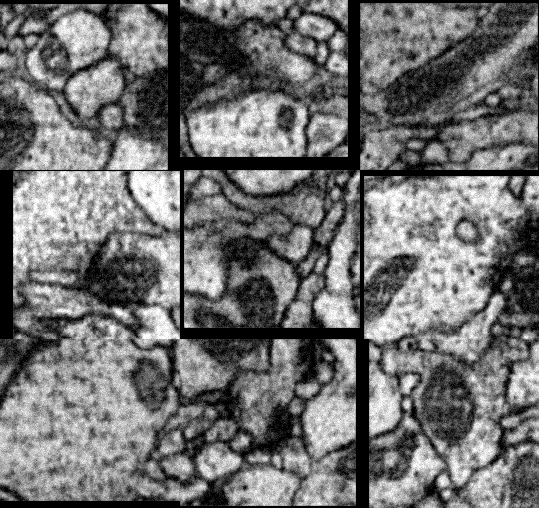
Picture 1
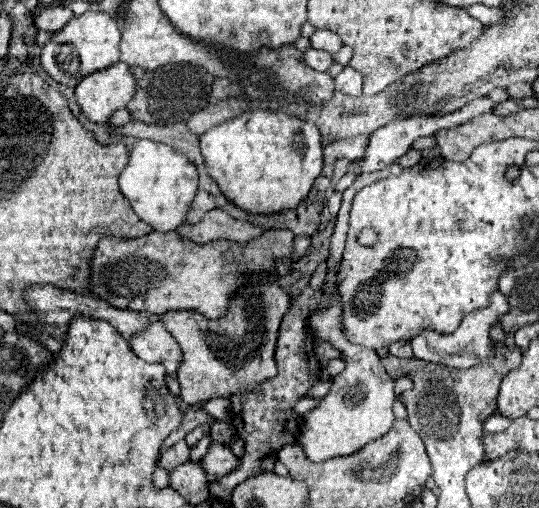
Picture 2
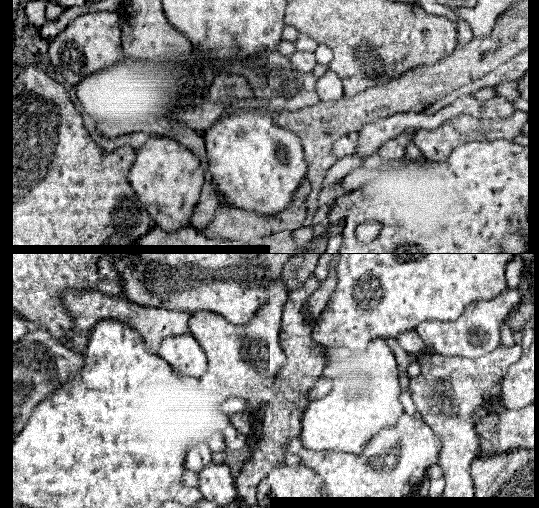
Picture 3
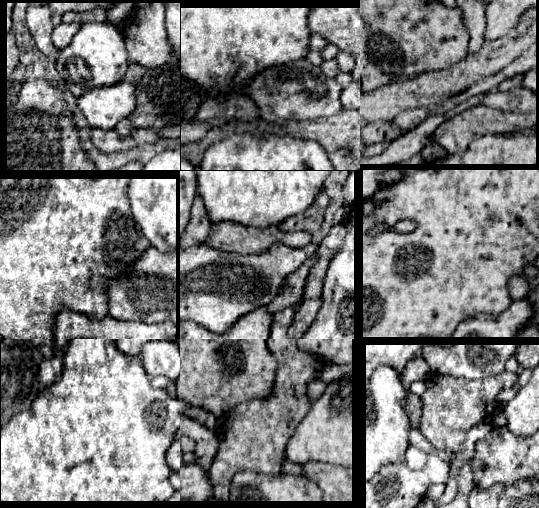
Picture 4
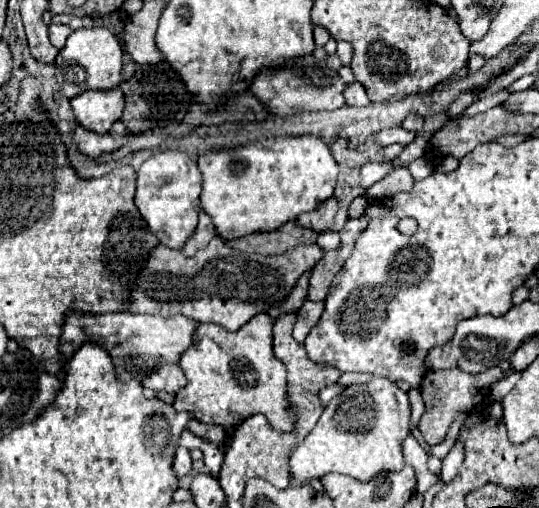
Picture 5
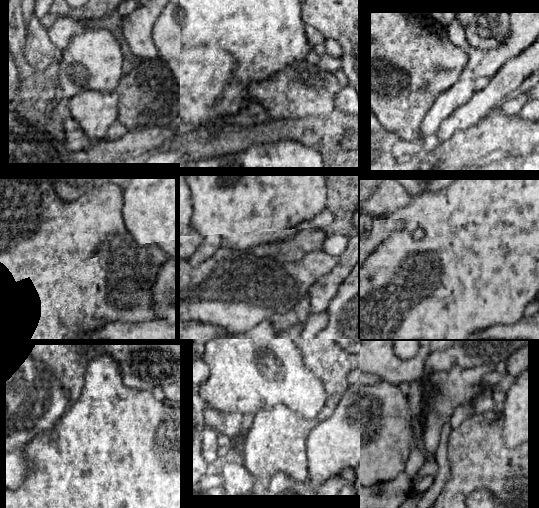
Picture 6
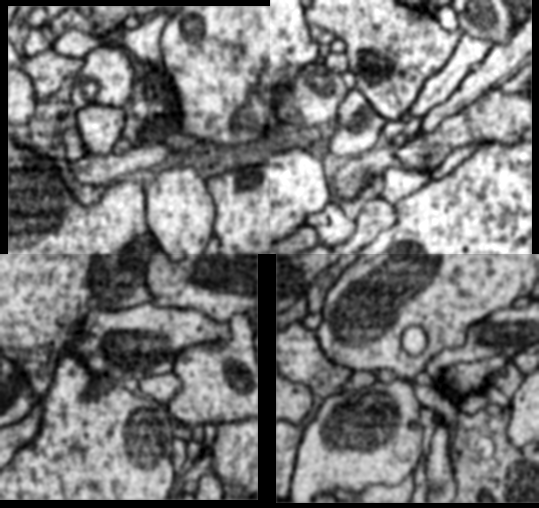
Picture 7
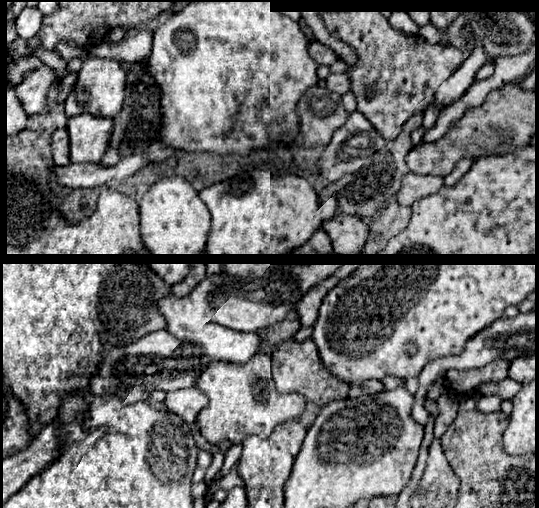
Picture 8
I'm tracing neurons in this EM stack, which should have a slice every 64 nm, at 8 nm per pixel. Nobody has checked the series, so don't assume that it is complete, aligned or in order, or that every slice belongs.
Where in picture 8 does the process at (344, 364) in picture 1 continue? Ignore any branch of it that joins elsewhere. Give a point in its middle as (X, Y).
(323, 477)

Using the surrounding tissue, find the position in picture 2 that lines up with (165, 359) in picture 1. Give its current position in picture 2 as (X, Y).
(166, 366)

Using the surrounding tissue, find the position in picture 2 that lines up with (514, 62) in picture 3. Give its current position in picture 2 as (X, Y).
(535, 61)

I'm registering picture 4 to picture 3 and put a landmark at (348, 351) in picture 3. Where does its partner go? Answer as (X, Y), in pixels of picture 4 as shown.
(336, 358)

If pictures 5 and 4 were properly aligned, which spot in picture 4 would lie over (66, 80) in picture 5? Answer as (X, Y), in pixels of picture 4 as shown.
(73, 82)

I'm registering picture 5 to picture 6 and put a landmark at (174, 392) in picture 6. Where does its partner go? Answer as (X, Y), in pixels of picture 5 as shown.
(159, 389)

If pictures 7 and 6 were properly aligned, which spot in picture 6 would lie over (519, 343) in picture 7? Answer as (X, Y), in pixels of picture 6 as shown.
(511, 348)

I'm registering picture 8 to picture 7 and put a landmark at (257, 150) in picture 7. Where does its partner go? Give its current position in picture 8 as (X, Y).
(248, 154)

